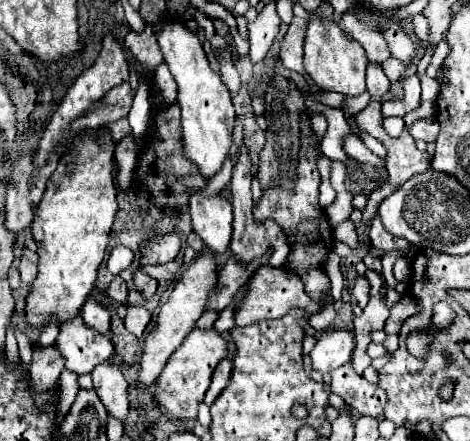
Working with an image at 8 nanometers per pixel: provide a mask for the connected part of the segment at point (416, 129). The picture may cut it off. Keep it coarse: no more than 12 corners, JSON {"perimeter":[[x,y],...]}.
{"perimeter":[[435,117],[415,121],[409,133],[415,141],[437,140],[439,123]]}

